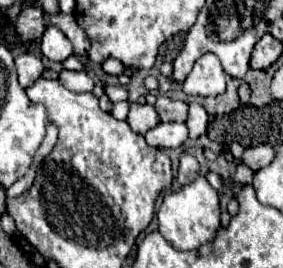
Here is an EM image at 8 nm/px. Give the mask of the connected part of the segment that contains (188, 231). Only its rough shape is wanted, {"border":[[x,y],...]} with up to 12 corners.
{"border":[[204,177],[168,193],[158,231],[178,251],[220,229],[218,193]]}

